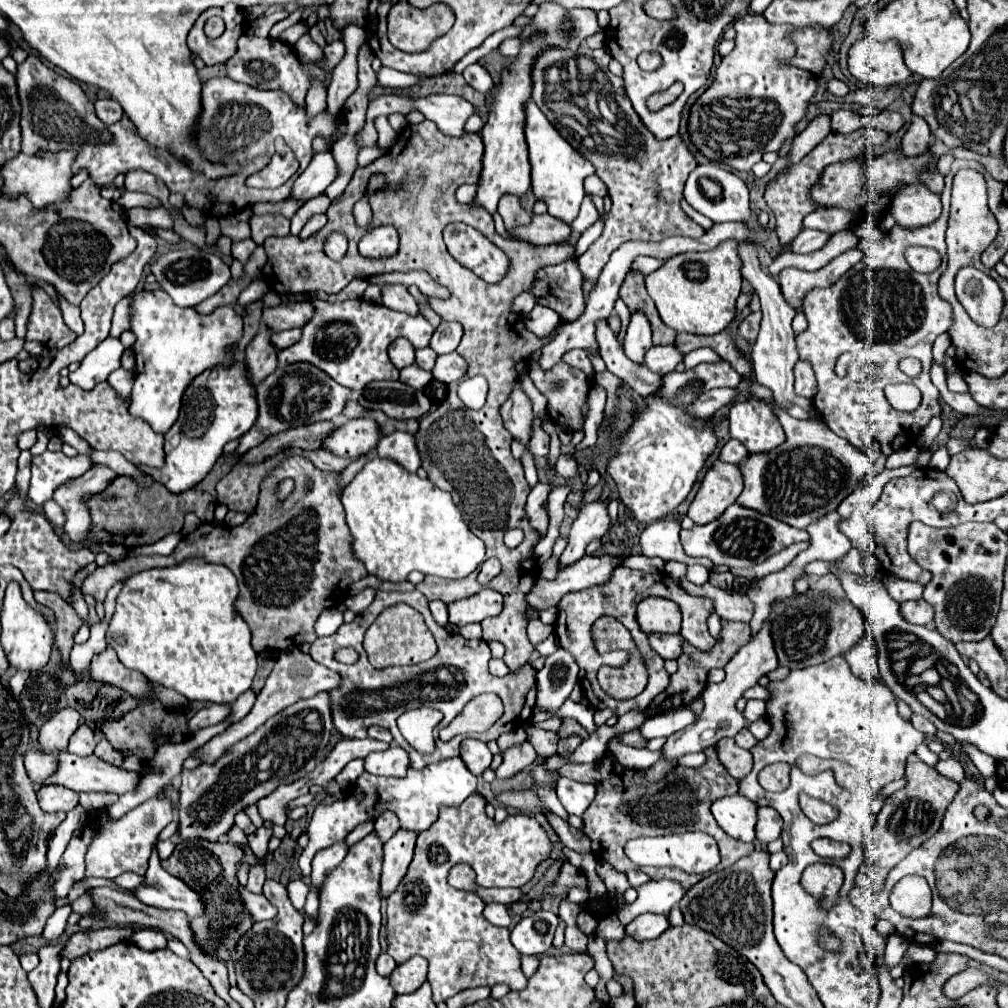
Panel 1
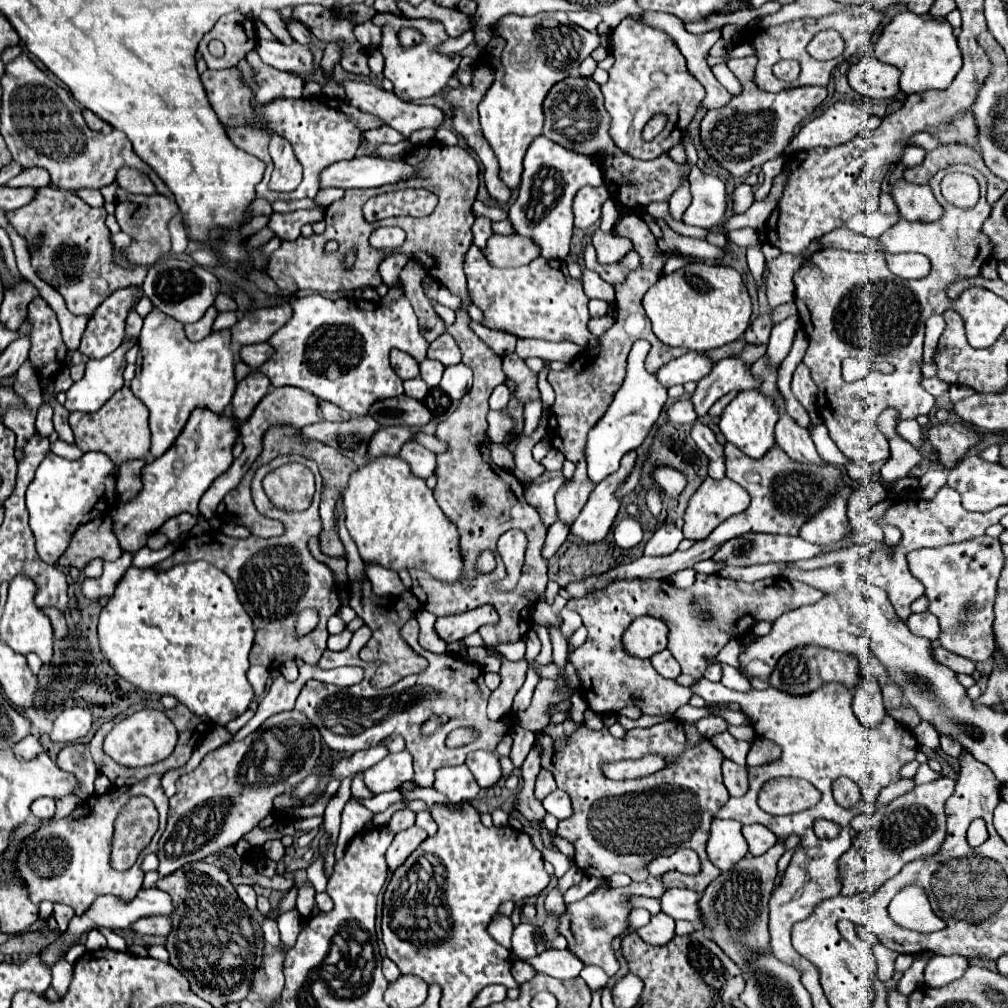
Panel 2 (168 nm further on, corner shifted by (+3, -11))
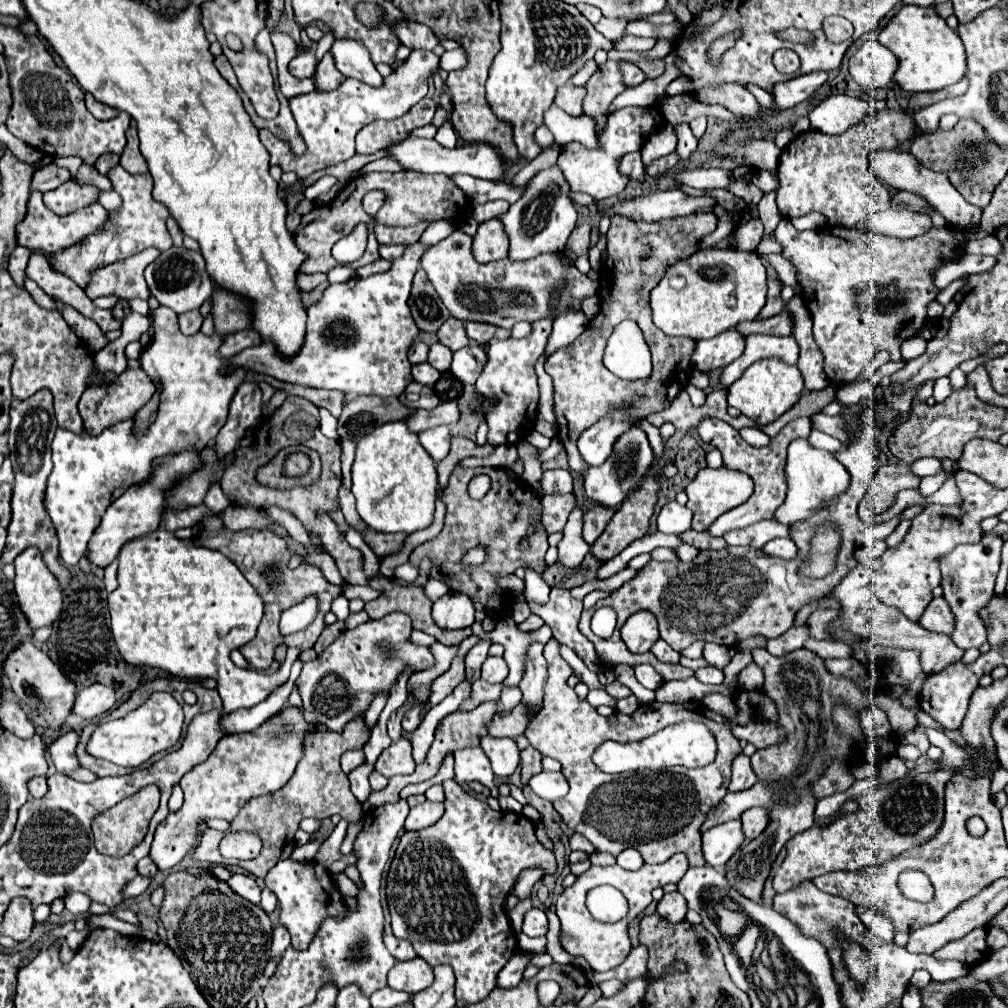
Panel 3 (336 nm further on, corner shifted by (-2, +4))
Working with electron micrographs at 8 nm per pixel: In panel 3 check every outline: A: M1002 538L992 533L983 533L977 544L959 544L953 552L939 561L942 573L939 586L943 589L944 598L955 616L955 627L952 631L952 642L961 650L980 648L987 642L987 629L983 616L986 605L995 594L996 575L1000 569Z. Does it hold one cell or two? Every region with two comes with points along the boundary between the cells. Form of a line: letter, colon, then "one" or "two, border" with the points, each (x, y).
A: one

